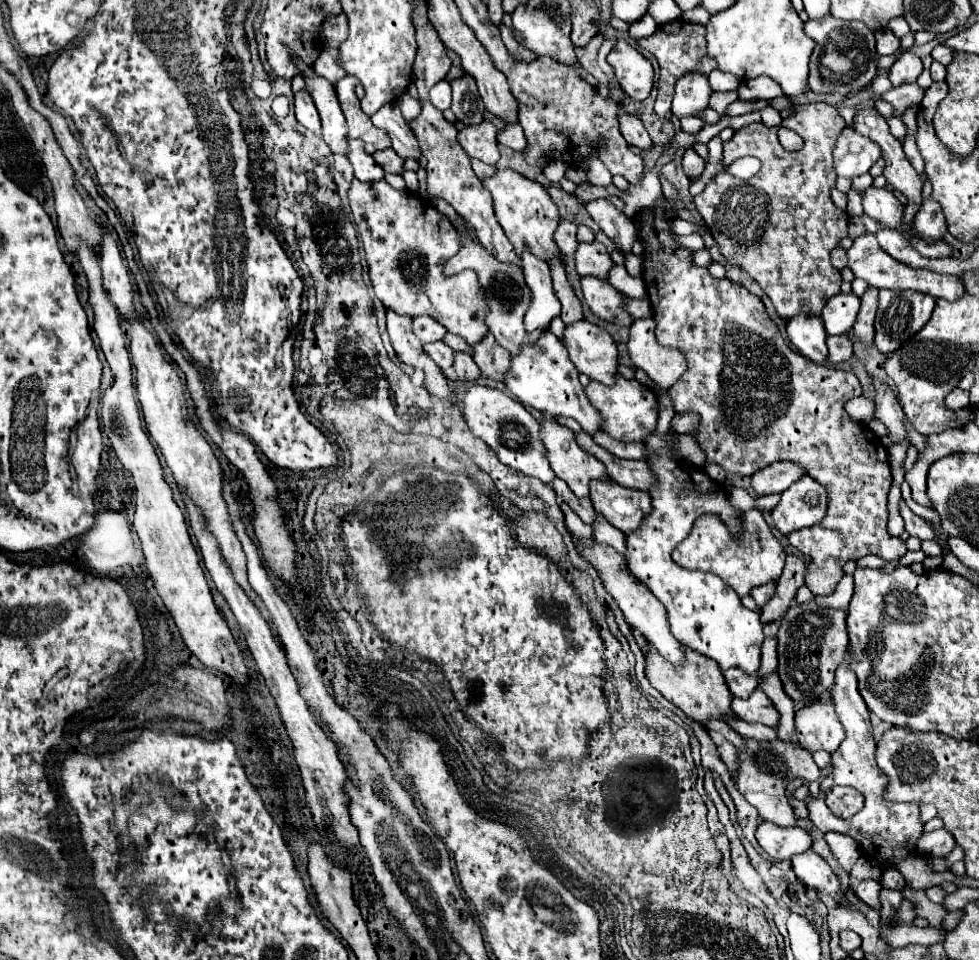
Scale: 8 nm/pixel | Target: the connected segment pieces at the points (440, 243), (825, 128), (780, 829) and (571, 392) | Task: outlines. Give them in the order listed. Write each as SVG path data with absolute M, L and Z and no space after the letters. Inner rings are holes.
M354 178L348 198L350 198L350 208L352 208L354 222L358 226L360 240L366 250L366 262L370 266L372 286L376 296L382 300L382 304L398 314L412 316L412 318L422 314L432 316L438 322L442 322L442 326L446 326L450 334L462 336L468 344L482 342L484 336L488 334L488 326L484 324L488 304L476 274L456 274L448 278L442 272L446 258L458 254L462 246L458 232L450 224L450 220L444 214L440 214L430 200L424 200L410 190L394 190L386 180L360 182Z
M826 102L796 106L794 116L782 120L780 126L796 130L804 138L804 148L800 152L788 152L778 142L778 126L768 128L762 122L752 122L740 128L732 140L724 142L722 170L704 186L702 194L694 198L696 210L718 242L722 256L728 262L744 268L762 286L778 316L784 320L802 312L820 316L828 298L840 292L842 276L840 270L832 266L830 252L840 244L842 238L848 236L848 214L832 204L830 190L836 182L832 150L844 124L844 118ZM742 156L754 156L762 162L762 168L748 180L736 178L728 172L728 166Z
M760 820L756 828L756 840L766 854L770 854L776 862L788 860L802 850L812 846L812 838L800 826L778 826L772 822Z
M544 332L536 344L524 346L518 356L512 356L512 370L504 384L522 404L536 408L538 412L548 412L550 416L570 416L582 426L586 434L592 436L604 430L602 416L586 398L584 386L578 380L576 366L570 362L564 344L552 332Z

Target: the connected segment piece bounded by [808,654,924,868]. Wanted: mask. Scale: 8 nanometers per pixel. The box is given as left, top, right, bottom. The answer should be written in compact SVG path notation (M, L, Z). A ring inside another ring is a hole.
M846 654L842 666L838 666L838 670L836 670L832 696L834 696L834 708L836 708L838 720L842 722L842 726L846 730L846 738L842 740L838 750L832 754L832 772L822 780L818 798L808 802L808 816L820 832L824 832L824 834L826 832L848 834L862 846L862 850L866 850L864 856L868 860L874 860L876 864L880 864L884 868L896 868L904 858L916 854L914 850L916 850L918 838L924 832L924 822L920 820L918 802L892 804L884 798L888 778L876 764L876 756L874 756L876 754L876 742L872 736L870 712L866 710L866 704L862 702L862 696L858 694L858 682L854 678L854 672L850 672L850 654ZM838 784L852 786L864 796L864 808L848 820L836 818L824 802L826 790L832 786L838 786Z

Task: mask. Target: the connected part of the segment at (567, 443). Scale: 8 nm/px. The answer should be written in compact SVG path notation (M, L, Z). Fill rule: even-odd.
M542 416L540 430L554 474L562 478L576 496L588 496L588 482L592 478L608 478L602 462L596 462L594 456L578 448L572 430L556 424L550 416Z

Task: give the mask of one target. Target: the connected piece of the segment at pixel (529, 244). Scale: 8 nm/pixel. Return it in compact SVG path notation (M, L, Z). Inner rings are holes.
M498 170L492 178L484 180L484 186L488 188L488 192L494 198L496 220L504 228L508 240L512 242L512 246L518 254L522 254L524 248L528 248L536 258L540 258L544 262L558 258L564 264L564 256L554 242L554 232L560 224L558 206L552 202L552 198L548 196L548 192L542 184L538 184L530 178L524 178L522 174L518 174L514 170Z

